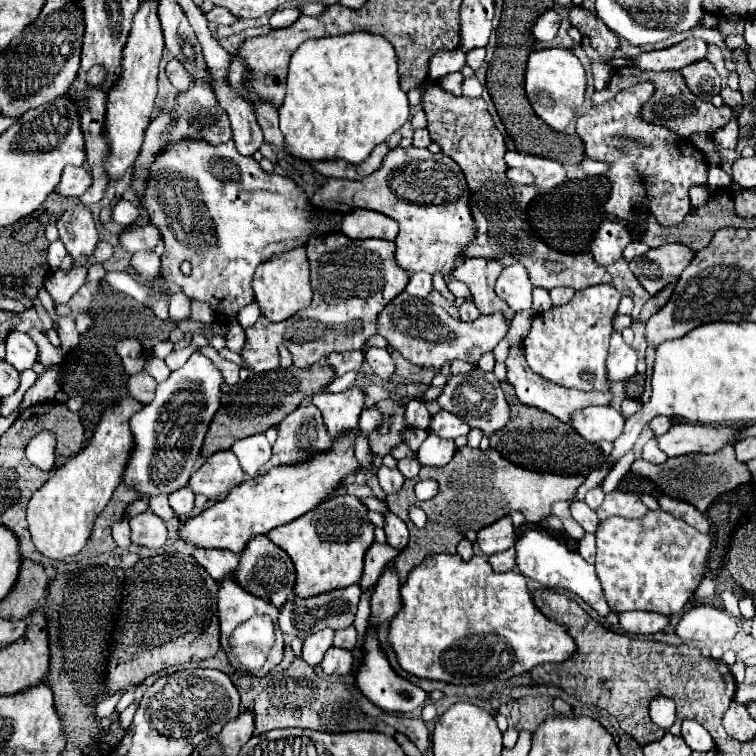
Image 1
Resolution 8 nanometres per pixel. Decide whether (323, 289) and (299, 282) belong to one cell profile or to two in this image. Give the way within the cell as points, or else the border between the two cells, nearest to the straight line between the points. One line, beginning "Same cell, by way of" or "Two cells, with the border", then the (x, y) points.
Two cells, with the border (261, 317), (267, 318), (270, 322), (283, 322), (294, 316), (296, 312), (306, 309), (312, 303), (313, 290), (305, 247)

